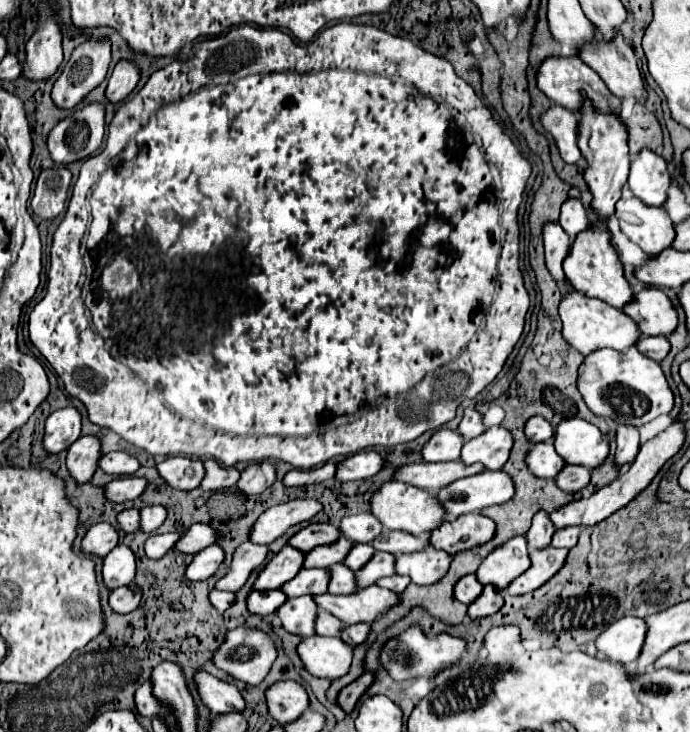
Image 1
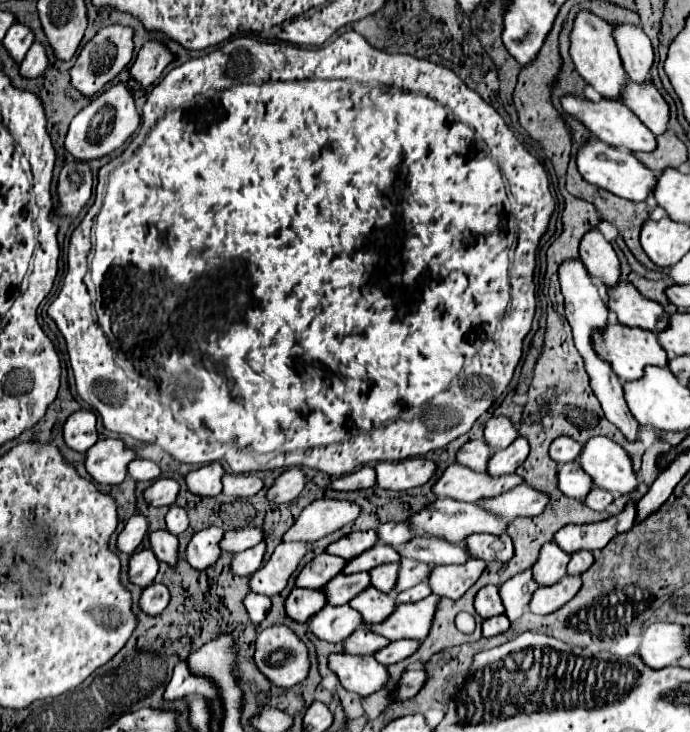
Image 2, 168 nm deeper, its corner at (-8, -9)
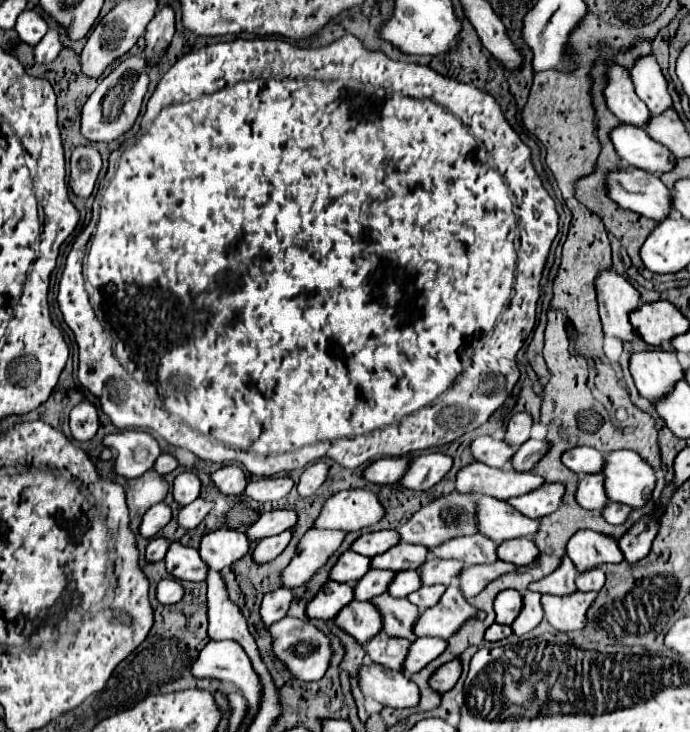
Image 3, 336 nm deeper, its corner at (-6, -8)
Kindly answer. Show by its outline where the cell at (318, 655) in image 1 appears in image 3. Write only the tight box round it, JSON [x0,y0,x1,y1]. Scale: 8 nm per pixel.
[359,665,419,709]

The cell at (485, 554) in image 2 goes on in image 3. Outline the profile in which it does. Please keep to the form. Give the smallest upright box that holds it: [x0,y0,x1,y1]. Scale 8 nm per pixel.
[497,539,539,565]

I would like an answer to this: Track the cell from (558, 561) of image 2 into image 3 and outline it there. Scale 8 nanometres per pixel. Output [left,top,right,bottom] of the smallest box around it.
[529,557,577,595]

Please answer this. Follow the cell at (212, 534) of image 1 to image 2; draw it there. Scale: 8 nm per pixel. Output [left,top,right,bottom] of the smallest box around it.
[219,528,263,554]

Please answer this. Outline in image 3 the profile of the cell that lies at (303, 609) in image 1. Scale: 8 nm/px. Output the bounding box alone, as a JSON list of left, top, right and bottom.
[335,601,383,643]

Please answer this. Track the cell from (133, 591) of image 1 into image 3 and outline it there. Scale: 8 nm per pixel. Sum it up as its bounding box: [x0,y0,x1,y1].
[157,579,185,605]

